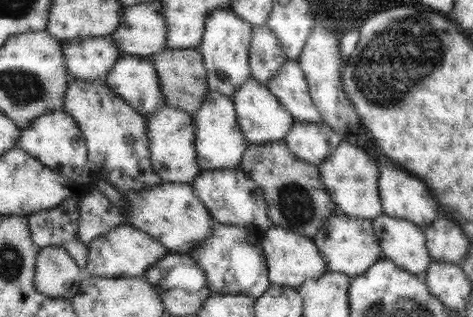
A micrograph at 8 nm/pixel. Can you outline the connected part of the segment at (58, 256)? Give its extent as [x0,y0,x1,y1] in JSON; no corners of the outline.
[34,246,85,300]

